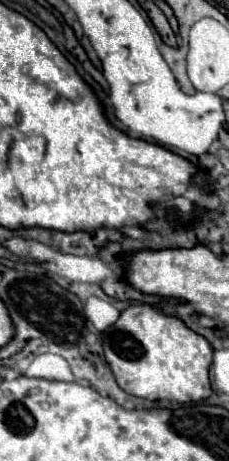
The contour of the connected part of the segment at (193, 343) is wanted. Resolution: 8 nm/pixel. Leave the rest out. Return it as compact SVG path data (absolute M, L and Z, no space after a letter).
M147 304L129 306L121 312L119 320L103 334L103 350L105 358L117 378L117 384L133 396L145 400L171 400L171 402L201 402L211 396L211 382L209 382L209 366L213 362L213 348L209 342L189 330L181 320L173 316L165 316L161 310L155 310Z

